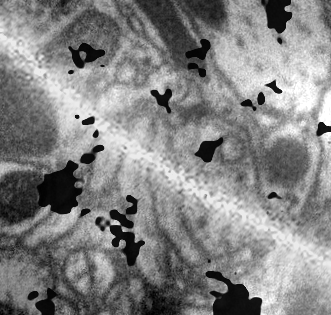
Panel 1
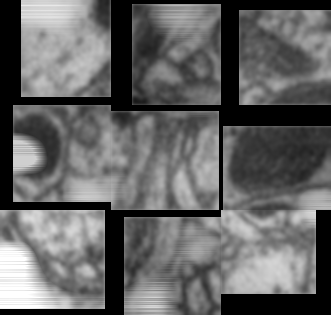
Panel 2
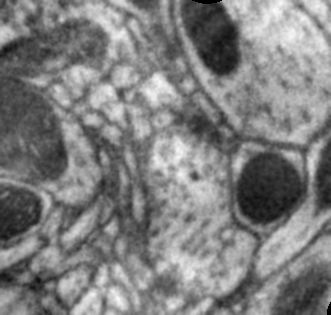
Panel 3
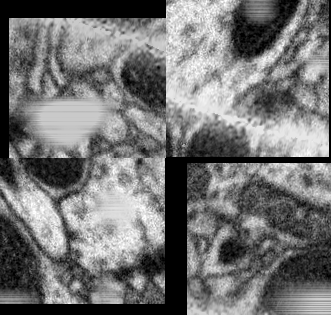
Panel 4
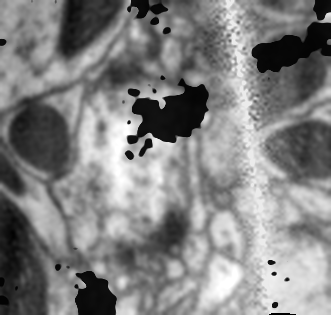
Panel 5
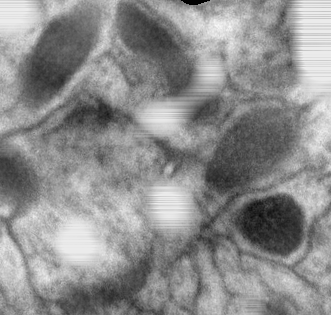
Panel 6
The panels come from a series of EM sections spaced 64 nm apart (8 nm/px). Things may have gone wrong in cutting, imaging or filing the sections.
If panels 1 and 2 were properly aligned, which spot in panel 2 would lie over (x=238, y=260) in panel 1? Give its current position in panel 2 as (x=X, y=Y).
(x=43, y=261)

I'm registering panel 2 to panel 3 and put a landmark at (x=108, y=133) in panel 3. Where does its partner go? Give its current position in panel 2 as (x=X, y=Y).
(x=182, y=127)

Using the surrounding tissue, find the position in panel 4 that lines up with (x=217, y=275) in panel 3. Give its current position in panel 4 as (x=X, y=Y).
(x=94, y=244)

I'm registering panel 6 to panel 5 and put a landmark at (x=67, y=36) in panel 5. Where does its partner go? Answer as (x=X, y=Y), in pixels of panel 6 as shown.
(x=39, y=75)

